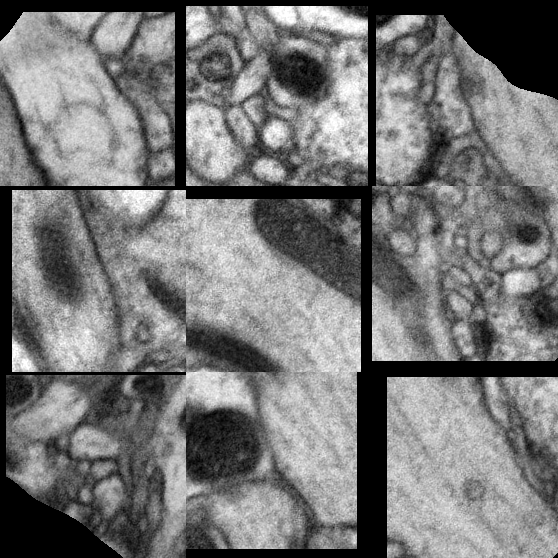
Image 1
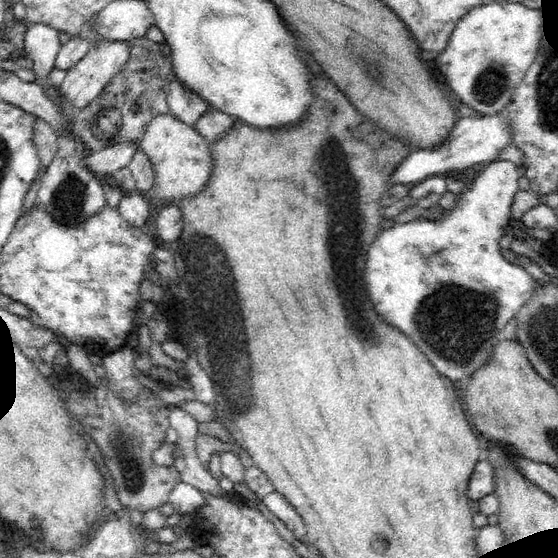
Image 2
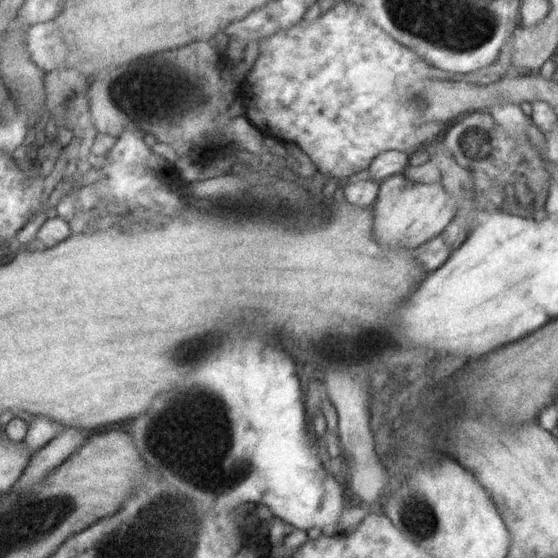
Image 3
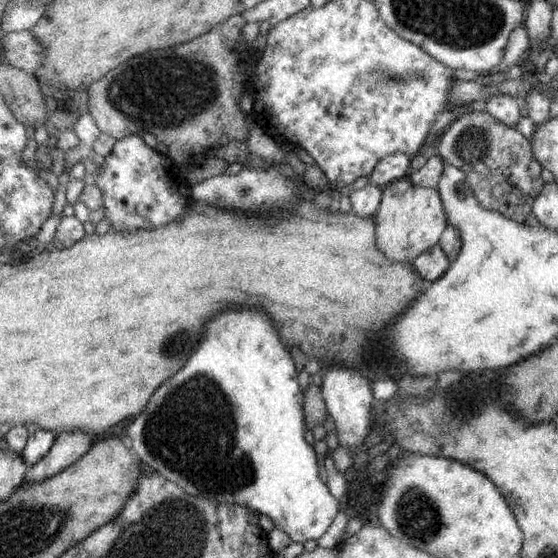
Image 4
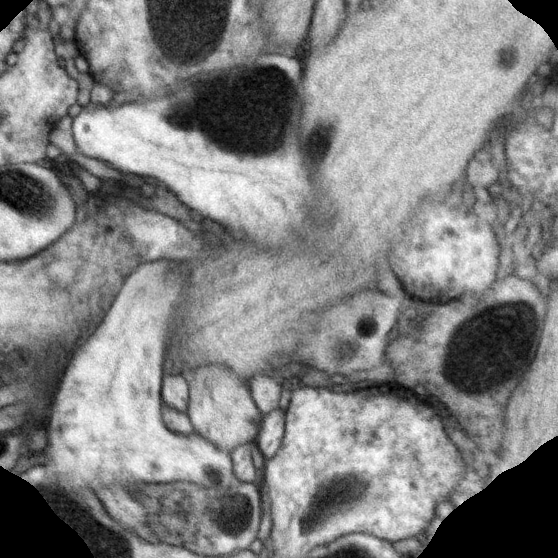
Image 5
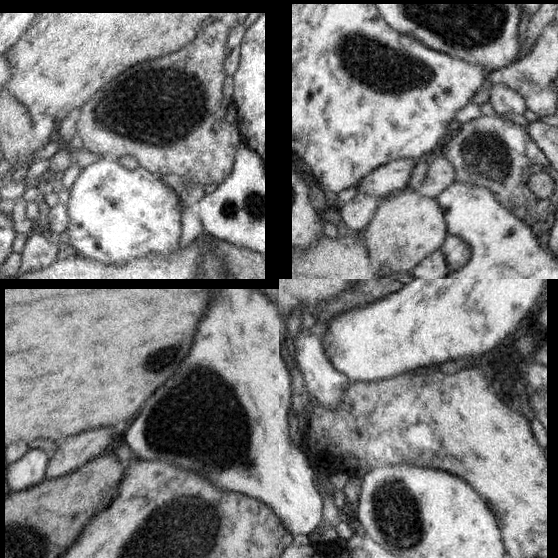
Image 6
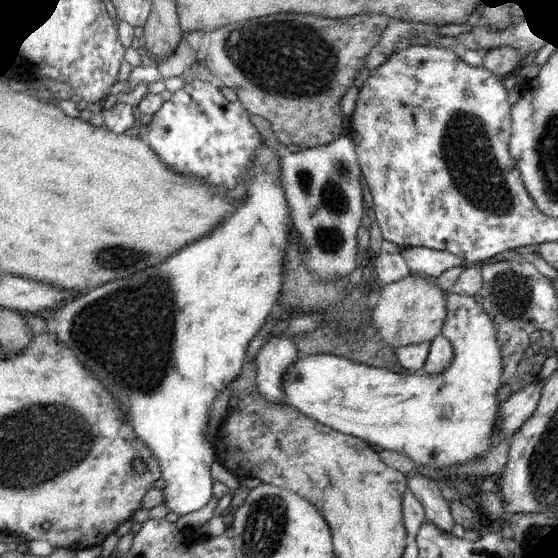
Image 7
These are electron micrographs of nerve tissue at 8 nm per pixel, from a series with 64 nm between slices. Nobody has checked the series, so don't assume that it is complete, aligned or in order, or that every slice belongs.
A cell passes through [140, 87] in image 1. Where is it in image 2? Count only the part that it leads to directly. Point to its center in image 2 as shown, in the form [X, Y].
[181, 101]

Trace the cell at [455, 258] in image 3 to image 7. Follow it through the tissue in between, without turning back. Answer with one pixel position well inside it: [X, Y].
[437, 420]

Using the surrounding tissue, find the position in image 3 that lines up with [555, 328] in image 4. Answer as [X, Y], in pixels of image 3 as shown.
[542, 317]

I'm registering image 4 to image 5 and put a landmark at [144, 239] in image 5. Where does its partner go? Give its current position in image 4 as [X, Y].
[355, 396]

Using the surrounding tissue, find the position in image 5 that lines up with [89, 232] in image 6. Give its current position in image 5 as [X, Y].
[456, 210]

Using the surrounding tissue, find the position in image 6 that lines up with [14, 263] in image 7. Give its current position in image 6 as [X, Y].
[72, 423]

